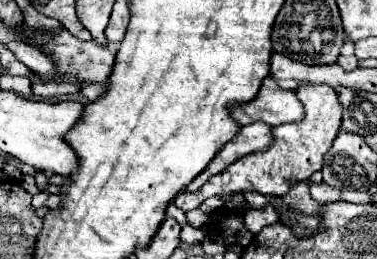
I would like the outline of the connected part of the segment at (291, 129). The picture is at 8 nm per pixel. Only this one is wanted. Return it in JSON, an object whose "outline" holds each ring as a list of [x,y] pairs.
{"outline":[[[303,86],[297,90],[297,98],[305,106],[305,118],[297,124],[281,124],[273,128],[275,142],[269,152],[257,152],[251,156],[239,158],[227,170],[213,176],[199,192],[181,192],[173,204],[183,212],[199,208],[207,198],[223,198],[239,192],[259,192],[259,194],[277,194],[283,196],[297,182],[309,180],[309,176],[323,168],[323,156],[333,146],[333,140],[341,126],[341,104],[337,92],[331,86]]]}

